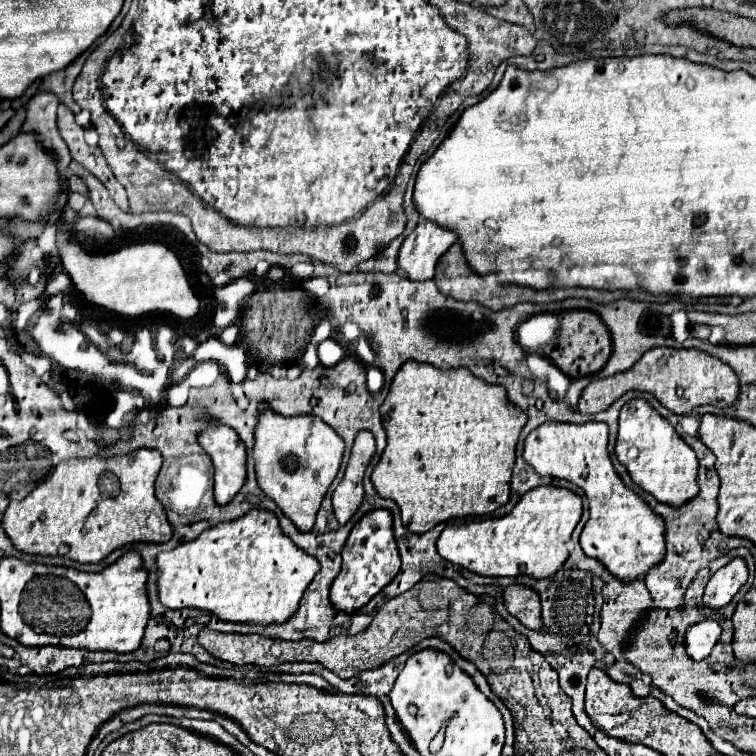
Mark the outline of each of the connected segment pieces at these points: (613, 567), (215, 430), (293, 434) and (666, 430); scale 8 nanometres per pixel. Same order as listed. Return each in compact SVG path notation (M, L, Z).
M544 422L540 428L532 430L526 436L524 444L524 460L538 472L552 478L562 478L586 492L590 502L590 520L586 522L580 534L580 546L586 556L596 558L604 564L604 568L616 576L618 580L632 582L644 578L660 560L666 556L666 540L664 540L664 520L652 512L652 508L630 488L624 486L620 476L614 472L608 454L608 426L600 422L586 424L562 424L562 422Z
M206 420L206 430L198 436L214 464L214 500L224 506L240 492L246 480L246 448L240 436L224 426Z
M268 408L260 412L254 446L258 484L300 532L312 530L322 498L340 470L344 448L344 440L312 414L284 418Z
M642 398L630 400L620 410L616 456L620 464L626 466L630 478L662 504L680 508L700 492L696 482L698 458L694 450L676 434L674 426L666 418Z

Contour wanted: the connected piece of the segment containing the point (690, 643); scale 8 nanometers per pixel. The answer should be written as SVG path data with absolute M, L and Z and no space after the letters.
M702 620L698 624L692 624L684 634L686 654L696 662L704 660L712 652L716 640L720 638L720 632L722 628L716 620Z

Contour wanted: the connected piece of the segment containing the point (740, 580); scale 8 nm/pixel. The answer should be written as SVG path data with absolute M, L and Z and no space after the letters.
M734 558L724 568L720 568L706 584L704 604L712 610L726 606L734 598L734 594L746 584L746 580L748 580L746 562L742 558Z

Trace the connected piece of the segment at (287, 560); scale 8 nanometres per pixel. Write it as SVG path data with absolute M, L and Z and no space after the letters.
M252 510L228 524L218 524L202 532L196 540L158 554L158 596L166 608L200 608L216 614L224 622L242 624L284 624L300 606L302 594L320 570L314 556L302 552L278 526L278 518L270 510Z

